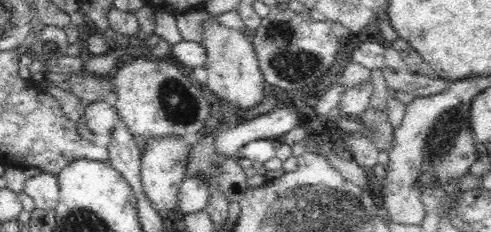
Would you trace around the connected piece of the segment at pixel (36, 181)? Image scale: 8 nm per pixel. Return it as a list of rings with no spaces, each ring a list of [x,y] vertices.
[[[40,172],[24,182],[24,193],[32,197],[35,207],[44,210],[54,210],[59,202],[59,183],[57,176]]]

